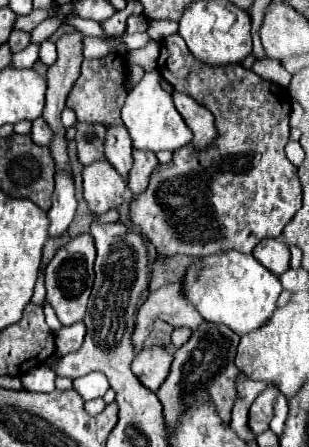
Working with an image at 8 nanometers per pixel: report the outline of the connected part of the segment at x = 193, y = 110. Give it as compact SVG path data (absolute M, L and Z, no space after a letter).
M174 91L174 105L178 109L178 113L184 117L184 121L190 125L194 139L192 145L196 149L206 149L206 143L210 143L214 139L214 117L210 111L202 109L202 105L198 105L190 95Z

